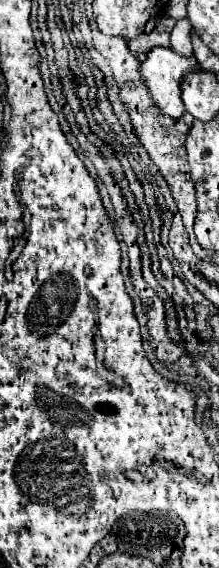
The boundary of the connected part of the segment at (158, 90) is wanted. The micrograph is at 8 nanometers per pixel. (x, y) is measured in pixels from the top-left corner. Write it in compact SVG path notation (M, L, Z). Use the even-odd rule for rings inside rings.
M156 47L146 53L146 59L140 63L140 77L160 111L184 113L180 79L190 69L196 69L194 57L180 57L168 47Z

